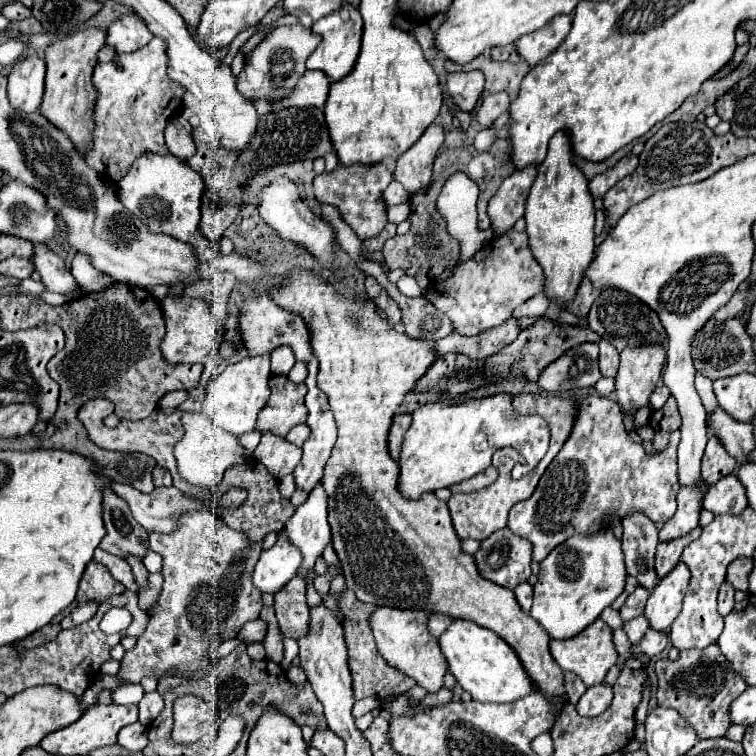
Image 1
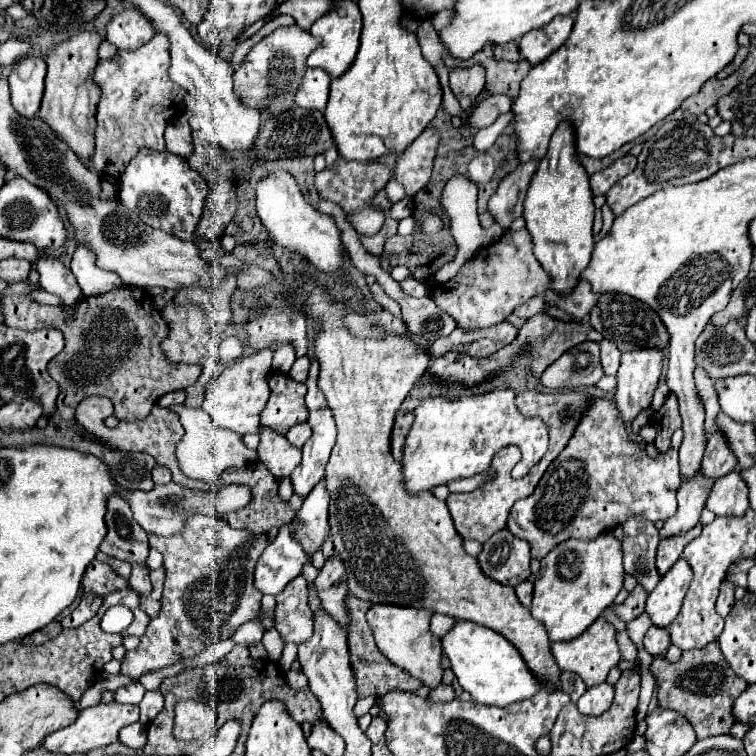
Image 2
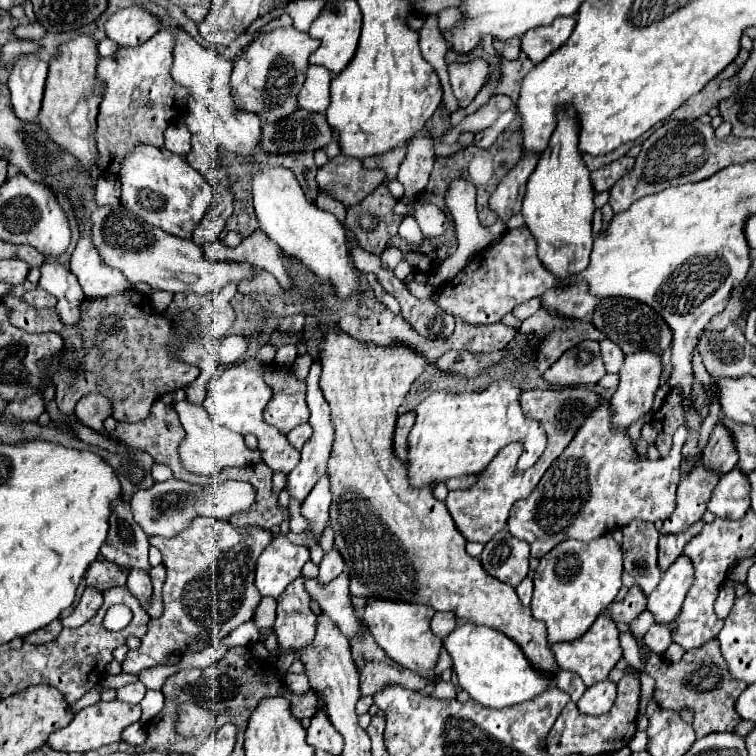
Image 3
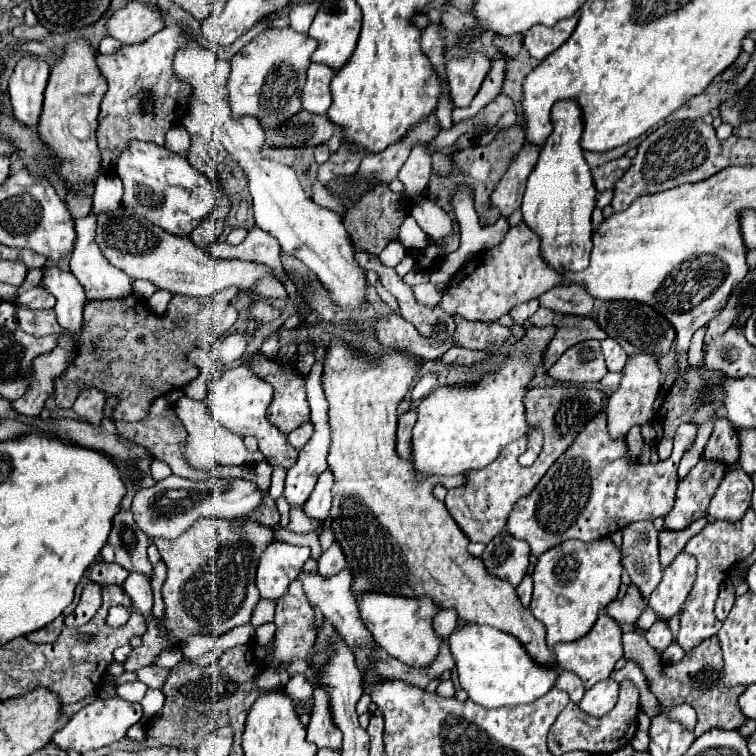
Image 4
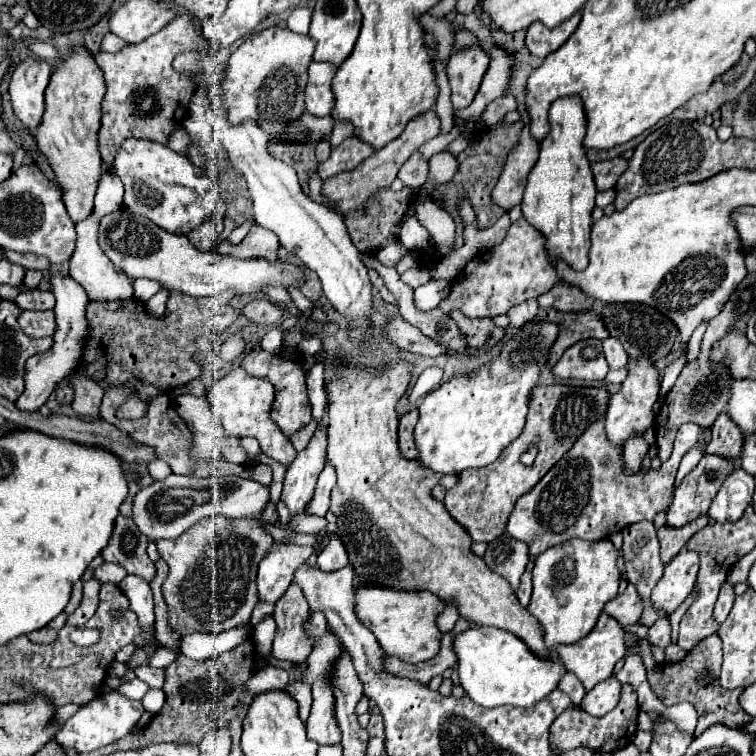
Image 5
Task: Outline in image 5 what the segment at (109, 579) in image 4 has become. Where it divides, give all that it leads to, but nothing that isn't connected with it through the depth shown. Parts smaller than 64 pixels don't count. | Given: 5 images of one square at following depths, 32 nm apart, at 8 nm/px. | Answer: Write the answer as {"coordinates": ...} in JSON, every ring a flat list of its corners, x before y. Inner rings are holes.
{"coordinates":[[104,562,102,566,98,566,94,570,94,578,98,578,100,582,112,582,112,584,120,584,120,580,126,576,124,568,120,568,118,564,112,562]]}

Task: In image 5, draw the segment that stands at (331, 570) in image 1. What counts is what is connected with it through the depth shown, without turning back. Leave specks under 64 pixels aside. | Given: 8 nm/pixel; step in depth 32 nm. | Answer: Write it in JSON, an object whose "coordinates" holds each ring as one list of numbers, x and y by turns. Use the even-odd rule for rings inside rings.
{"coordinates":[[330,532,328,546,318,556,318,566,324,570,336,570,348,564,348,552,338,532]]}

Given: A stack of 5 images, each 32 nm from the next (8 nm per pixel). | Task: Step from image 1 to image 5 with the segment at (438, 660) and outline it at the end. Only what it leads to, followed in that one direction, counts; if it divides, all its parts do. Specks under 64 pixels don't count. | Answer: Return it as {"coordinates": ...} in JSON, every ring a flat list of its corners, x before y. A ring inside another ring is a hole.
{"coordinates":[[374,582,354,584,356,618,372,630,388,656,396,656,410,664,430,660,440,650,442,632,438,630,436,620,444,606,444,600,428,590,392,590]]}

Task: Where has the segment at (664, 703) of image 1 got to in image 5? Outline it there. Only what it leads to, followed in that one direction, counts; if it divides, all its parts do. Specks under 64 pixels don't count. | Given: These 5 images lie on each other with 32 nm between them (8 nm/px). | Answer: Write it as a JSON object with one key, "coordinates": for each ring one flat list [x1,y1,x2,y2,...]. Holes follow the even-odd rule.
{"coordinates":[[637,624,637,632,626,632,626,646,639,643,642,646,642,658,648,670,648,682,652,686,652,692,662,700,662,704,672,706,676,702,692,702,694,708,698,710,698,726,696,726,696,736,702,734,708,726,722,722,728,724,730,728,744,728,752,716,746,714,740,706,740,694,742,690,726,690,720,686,718,674,720,674,720,638,718,634,708,636,706,640,702,640,702,644,692,650,682,662,676,664,654,664,652,654,650,654,650,646,646,639,649,627]]}

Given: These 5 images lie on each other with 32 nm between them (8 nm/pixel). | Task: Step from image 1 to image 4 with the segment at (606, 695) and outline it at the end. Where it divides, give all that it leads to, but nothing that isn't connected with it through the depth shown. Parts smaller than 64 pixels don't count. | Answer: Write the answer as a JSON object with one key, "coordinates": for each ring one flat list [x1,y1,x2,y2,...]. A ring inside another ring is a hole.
{"coordinates":[[612,678,592,686,590,690,586,690,584,698,580,700,580,708,586,712,586,714,592,714,592,716,604,716,606,712,610,712,618,700,618,692,620,692,620,684]]}

